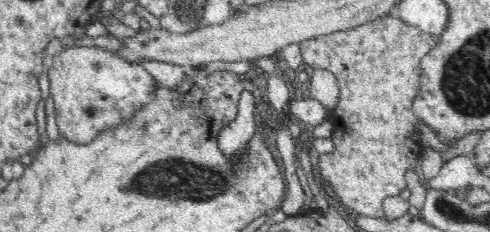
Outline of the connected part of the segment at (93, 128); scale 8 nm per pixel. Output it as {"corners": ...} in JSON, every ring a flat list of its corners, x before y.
{"corners":[[66,42,64,45,64,50,53,58,53,64,48,68,48,80,49,80,49,94,51,94,54,101,54,111,55,111,55,121,60,134,64,135,66,139,74,143,88,144,93,141,94,137,98,134,102,134,106,129,112,128,114,125,123,123,124,121,129,121,133,119,133,114,138,110,142,110,144,104,152,102,154,98,154,93,158,90,156,87,156,80,140,63,127,62,122,57,118,56,116,52,111,52,104,50,99,47,79,47,76,48,72,46,71,42]]}

